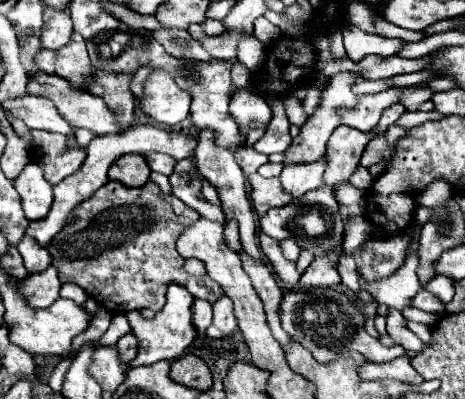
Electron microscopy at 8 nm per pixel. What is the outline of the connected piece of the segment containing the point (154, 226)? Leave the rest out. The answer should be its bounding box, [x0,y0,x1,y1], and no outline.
[48,182,224,314]

